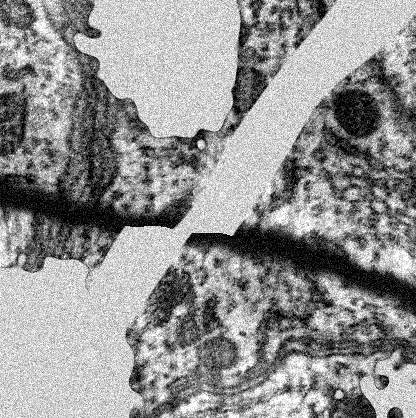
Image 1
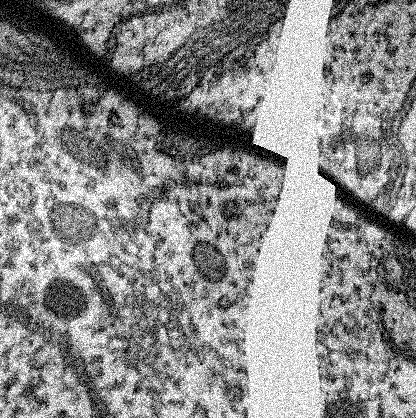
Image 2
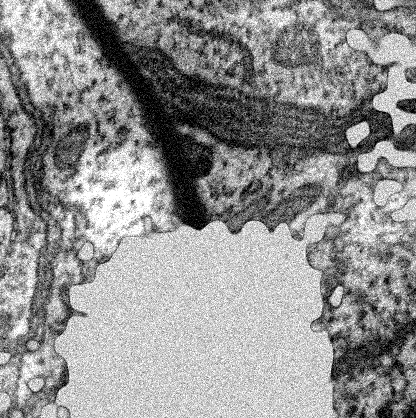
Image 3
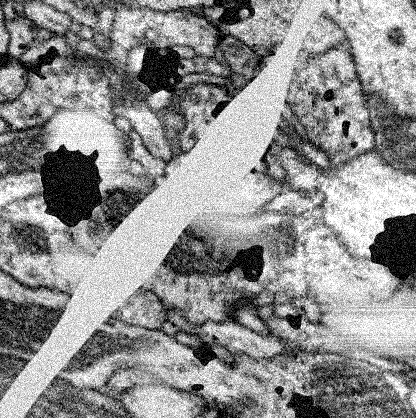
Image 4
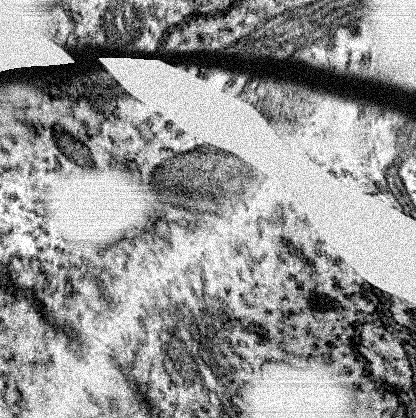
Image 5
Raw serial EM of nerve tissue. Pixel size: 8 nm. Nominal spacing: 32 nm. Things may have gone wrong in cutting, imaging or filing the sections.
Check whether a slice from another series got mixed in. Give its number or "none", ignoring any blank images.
4

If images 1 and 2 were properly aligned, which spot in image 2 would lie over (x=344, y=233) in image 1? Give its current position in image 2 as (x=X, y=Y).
(x=188, y=283)

